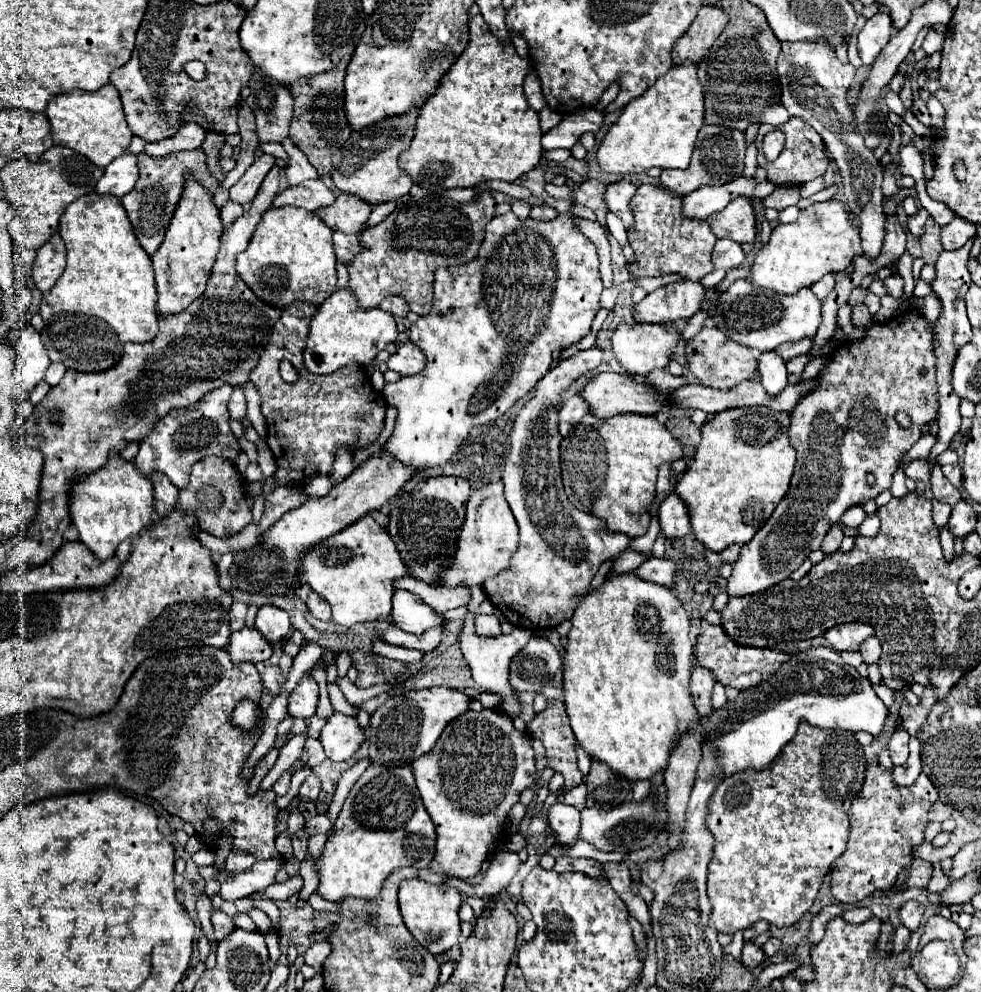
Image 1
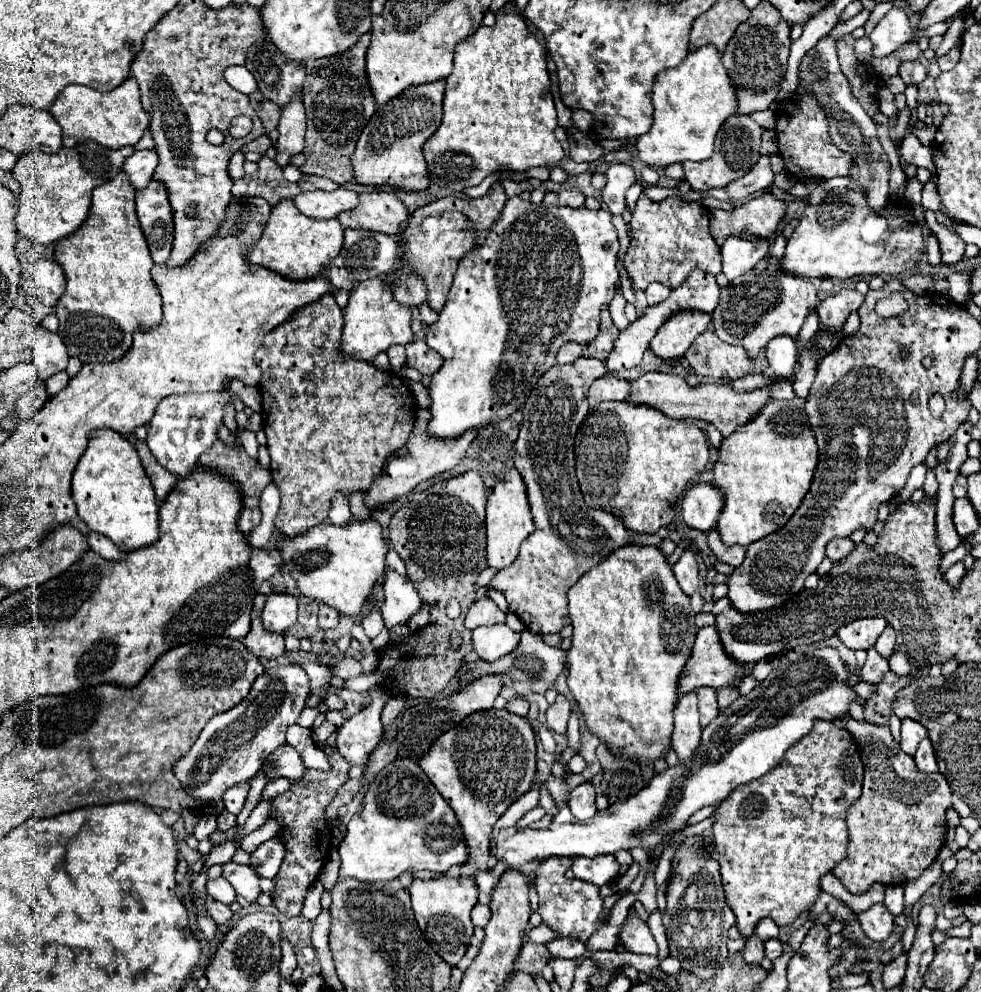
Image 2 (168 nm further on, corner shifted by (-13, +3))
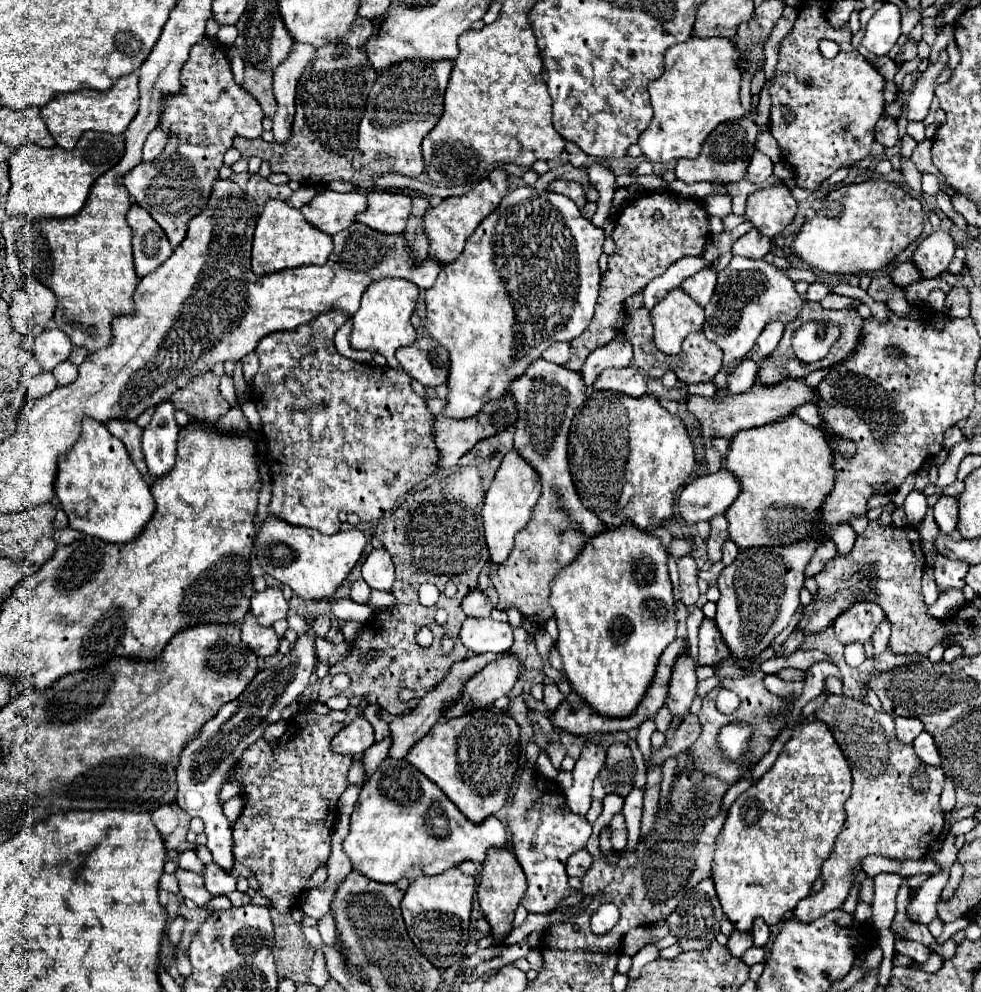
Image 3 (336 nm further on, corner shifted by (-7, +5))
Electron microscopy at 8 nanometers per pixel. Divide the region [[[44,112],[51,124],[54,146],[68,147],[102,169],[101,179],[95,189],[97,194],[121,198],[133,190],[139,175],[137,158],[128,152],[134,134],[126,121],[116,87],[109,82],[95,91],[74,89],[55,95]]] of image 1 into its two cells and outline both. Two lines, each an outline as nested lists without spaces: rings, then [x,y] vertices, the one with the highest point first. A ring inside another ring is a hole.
[[[109,84],[95,91],[74,89],[49,100],[45,109],[54,146],[68,147],[104,170],[113,158],[128,152],[134,136],[123,110],[119,91]]]
[[[125,152],[107,164],[102,170],[95,192],[121,198],[135,187],[139,175],[138,161],[134,154]]]

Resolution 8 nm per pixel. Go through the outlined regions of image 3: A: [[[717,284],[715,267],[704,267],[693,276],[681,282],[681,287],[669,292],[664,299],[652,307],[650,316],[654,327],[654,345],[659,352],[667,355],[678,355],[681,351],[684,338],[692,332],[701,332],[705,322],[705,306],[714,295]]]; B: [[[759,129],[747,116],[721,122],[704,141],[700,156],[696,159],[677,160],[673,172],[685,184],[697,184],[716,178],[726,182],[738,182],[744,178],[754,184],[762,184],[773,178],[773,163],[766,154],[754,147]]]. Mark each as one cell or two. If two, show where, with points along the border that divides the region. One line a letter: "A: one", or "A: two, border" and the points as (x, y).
A: two, border (680, 289), (692, 298), (703, 308)
B: two, border (753, 146), (748, 162), (744, 177)

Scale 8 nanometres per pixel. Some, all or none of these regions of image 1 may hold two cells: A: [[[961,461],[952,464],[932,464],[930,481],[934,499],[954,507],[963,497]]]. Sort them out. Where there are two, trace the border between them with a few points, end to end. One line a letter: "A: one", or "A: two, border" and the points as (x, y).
A: two, border (941, 466), (942, 474), (957, 489), (961, 490)

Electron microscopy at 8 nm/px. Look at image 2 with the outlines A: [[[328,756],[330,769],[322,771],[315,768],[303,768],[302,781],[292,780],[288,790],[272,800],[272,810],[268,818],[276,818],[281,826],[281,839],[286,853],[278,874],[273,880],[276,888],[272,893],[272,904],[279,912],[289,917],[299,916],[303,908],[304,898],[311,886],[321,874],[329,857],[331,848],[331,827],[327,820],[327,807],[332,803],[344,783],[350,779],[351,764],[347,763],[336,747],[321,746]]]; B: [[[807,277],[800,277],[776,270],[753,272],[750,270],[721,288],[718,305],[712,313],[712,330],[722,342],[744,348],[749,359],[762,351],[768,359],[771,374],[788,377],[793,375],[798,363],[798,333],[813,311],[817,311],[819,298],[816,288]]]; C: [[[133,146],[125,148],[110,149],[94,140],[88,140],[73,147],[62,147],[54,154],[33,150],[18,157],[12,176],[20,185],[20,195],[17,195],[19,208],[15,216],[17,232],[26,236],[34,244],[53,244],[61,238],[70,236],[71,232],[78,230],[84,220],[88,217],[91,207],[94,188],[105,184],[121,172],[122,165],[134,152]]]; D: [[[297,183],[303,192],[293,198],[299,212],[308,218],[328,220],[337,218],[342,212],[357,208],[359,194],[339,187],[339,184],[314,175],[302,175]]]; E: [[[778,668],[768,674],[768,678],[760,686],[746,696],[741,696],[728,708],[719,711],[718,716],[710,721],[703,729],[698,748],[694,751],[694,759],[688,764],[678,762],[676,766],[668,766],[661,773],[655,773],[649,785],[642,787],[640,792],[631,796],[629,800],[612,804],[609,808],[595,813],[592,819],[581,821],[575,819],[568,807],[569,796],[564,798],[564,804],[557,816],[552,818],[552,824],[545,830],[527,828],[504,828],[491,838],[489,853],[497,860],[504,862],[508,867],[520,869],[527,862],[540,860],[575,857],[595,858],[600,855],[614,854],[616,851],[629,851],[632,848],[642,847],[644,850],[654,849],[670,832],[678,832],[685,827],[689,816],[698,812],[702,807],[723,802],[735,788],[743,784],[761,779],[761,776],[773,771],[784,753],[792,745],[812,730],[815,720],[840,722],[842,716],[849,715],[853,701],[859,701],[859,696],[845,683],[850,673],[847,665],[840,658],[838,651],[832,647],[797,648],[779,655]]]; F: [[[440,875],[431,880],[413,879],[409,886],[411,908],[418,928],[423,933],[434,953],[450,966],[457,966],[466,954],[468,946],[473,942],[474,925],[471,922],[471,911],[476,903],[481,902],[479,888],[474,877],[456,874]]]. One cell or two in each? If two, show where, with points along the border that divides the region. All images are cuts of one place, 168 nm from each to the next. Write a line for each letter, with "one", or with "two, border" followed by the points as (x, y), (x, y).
A: one
B: two, border (796, 340), (789, 335), (776, 335), (764, 347), (764, 350)
C: one
D: two, border (339, 187), (331, 190), (314, 189), (303, 191)
E: one
F: one

